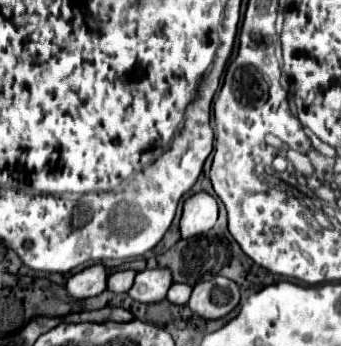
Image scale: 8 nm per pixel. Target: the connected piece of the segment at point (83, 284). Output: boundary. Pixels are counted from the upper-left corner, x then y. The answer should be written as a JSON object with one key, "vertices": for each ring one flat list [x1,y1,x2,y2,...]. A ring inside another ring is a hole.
{"vertices":[[93,265,87,267,79,273,75,273,73,277,67,279,65,289,73,299,87,299,87,297,95,297,99,293,105,291,107,283,107,271,103,265]]}

